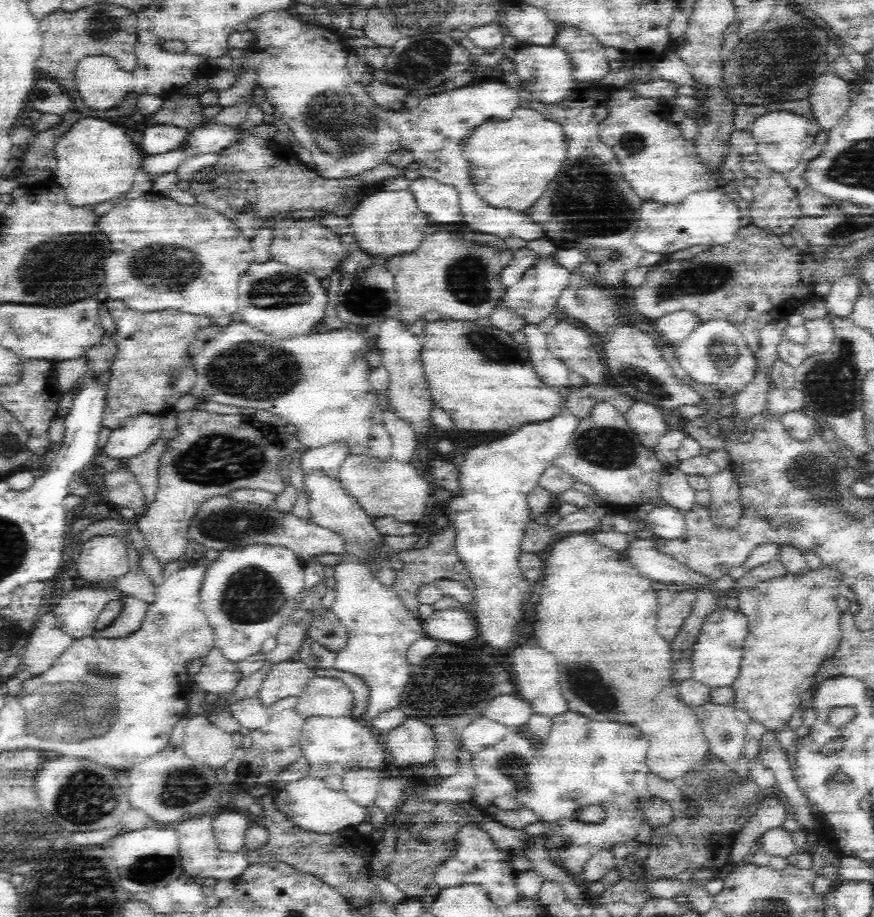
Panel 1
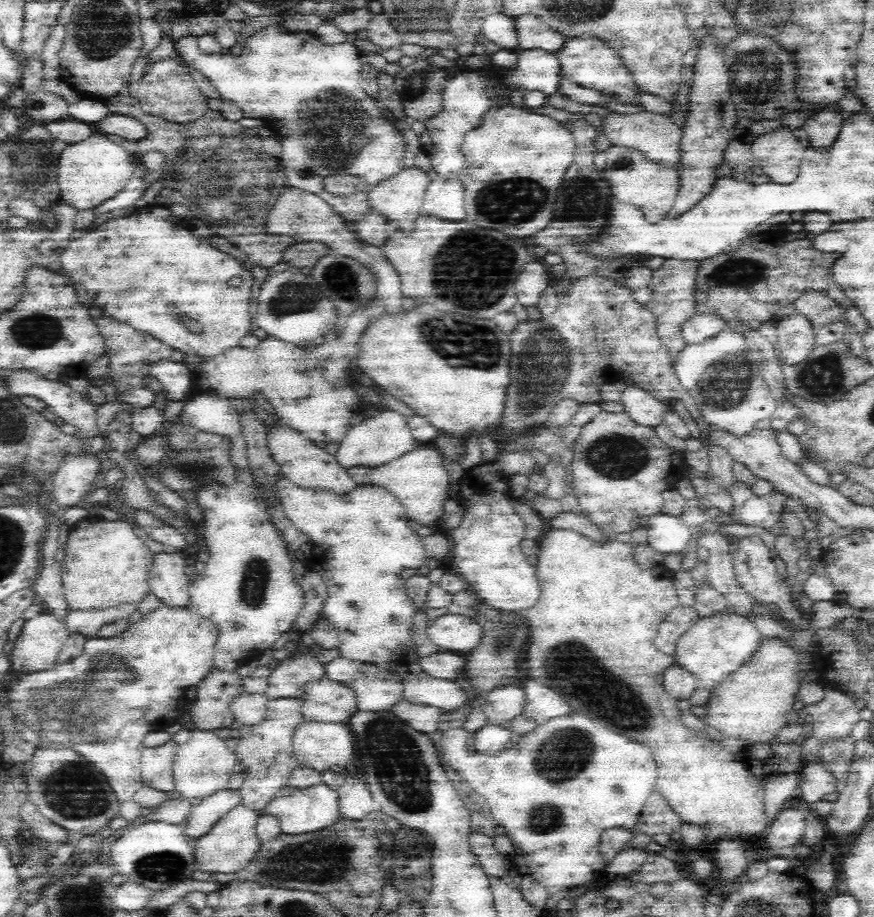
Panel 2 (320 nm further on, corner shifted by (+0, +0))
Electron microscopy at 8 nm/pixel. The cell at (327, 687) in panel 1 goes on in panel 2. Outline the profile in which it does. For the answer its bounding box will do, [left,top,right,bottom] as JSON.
[301,678,359,723]

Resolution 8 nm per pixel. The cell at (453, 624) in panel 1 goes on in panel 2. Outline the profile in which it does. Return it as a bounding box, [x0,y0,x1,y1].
[427,613,482,655]

